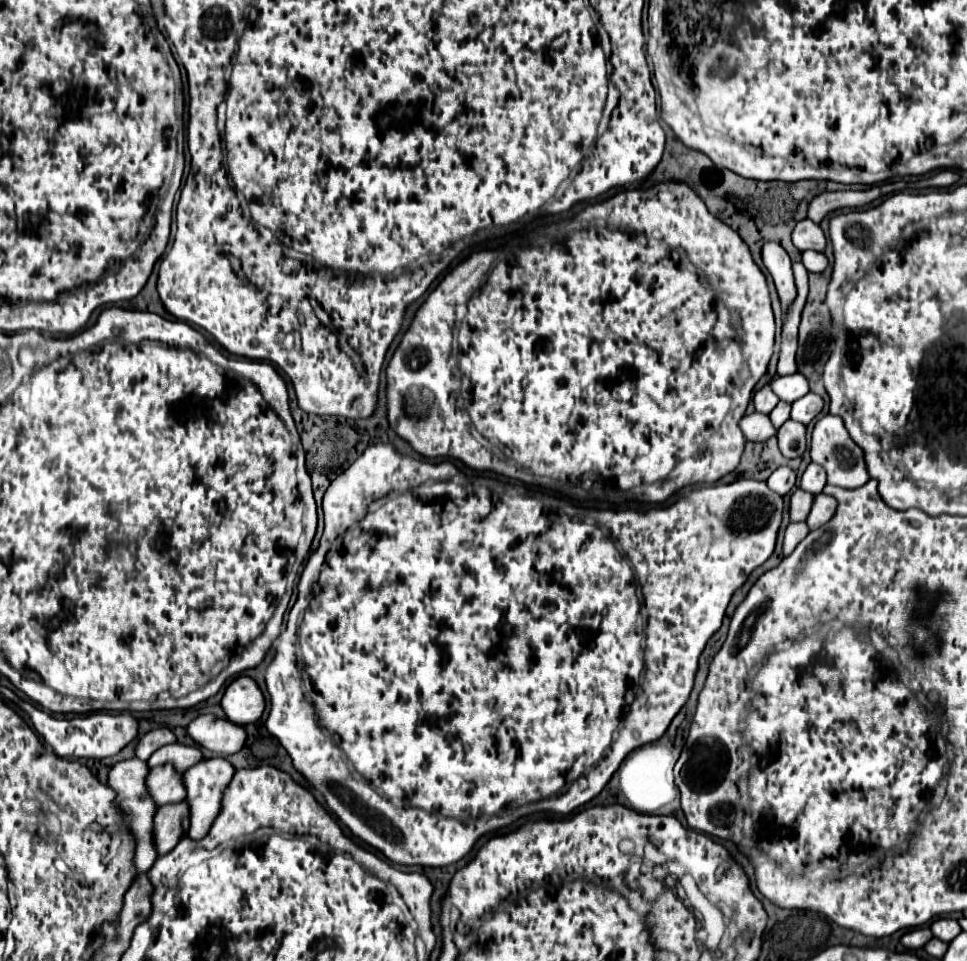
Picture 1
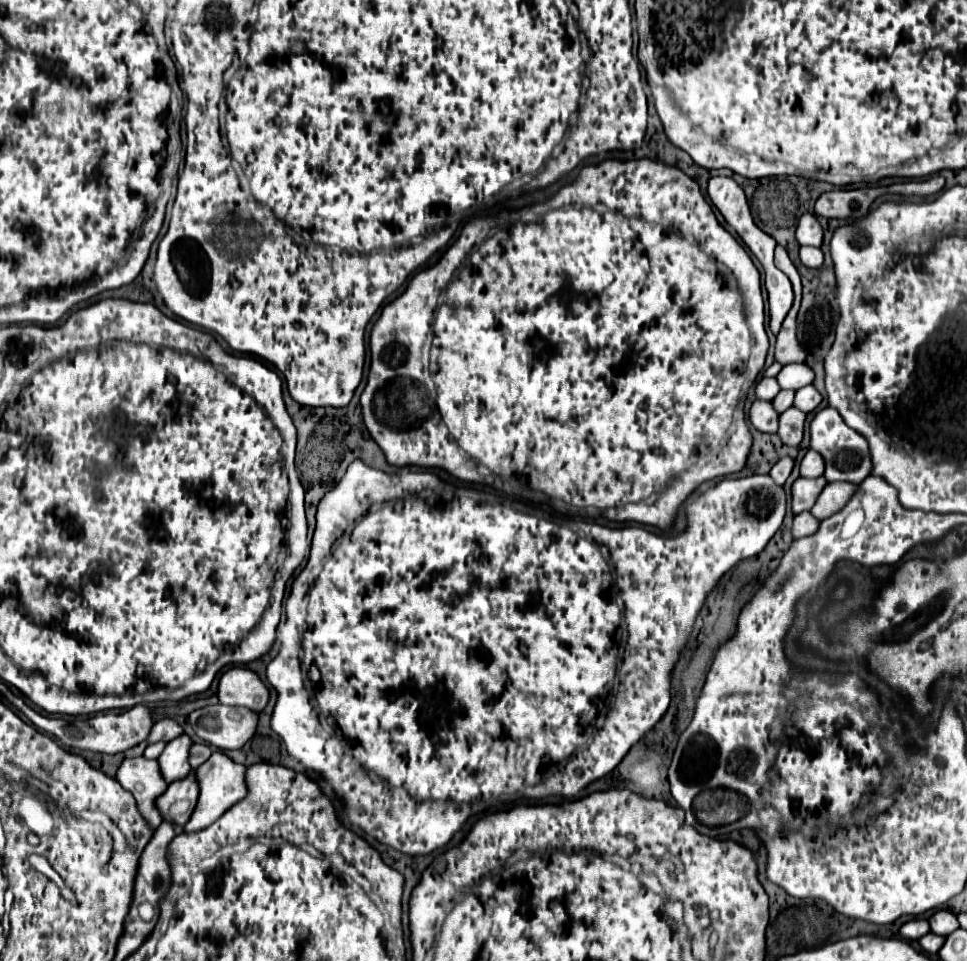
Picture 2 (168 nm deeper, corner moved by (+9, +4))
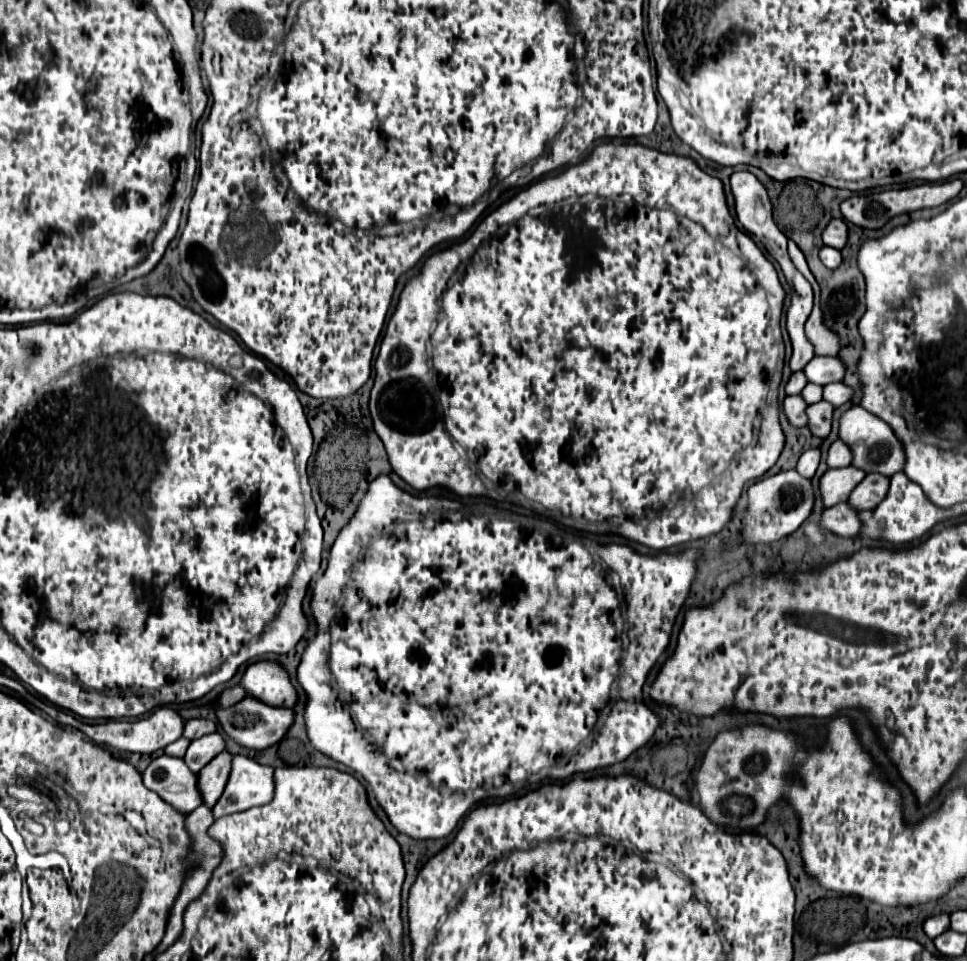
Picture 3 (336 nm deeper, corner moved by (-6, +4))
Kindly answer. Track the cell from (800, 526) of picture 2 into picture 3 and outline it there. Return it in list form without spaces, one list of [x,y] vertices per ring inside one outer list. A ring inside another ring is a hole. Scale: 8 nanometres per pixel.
[[[838,503],[834,507],[824,509],[822,519],[820,519],[820,527],[840,535],[840,537],[854,537],[860,529],[860,521],[858,521],[858,513],[846,505],[846,503]]]

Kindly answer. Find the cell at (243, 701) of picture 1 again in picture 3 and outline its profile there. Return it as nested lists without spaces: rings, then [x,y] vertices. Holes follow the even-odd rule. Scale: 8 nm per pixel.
[[[274,661],[252,663],[246,669],[240,687],[244,687],[246,695],[256,697],[272,707],[294,707],[298,699],[286,669]]]

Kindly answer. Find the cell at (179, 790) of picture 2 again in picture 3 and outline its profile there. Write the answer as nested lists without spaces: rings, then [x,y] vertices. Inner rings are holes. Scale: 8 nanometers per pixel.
[[[222,751],[198,773],[198,785],[200,785],[200,795],[204,797],[202,801],[204,805],[214,807],[214,803],[222,795],[230,773],[230,759],[232,755],[228,751]]]

